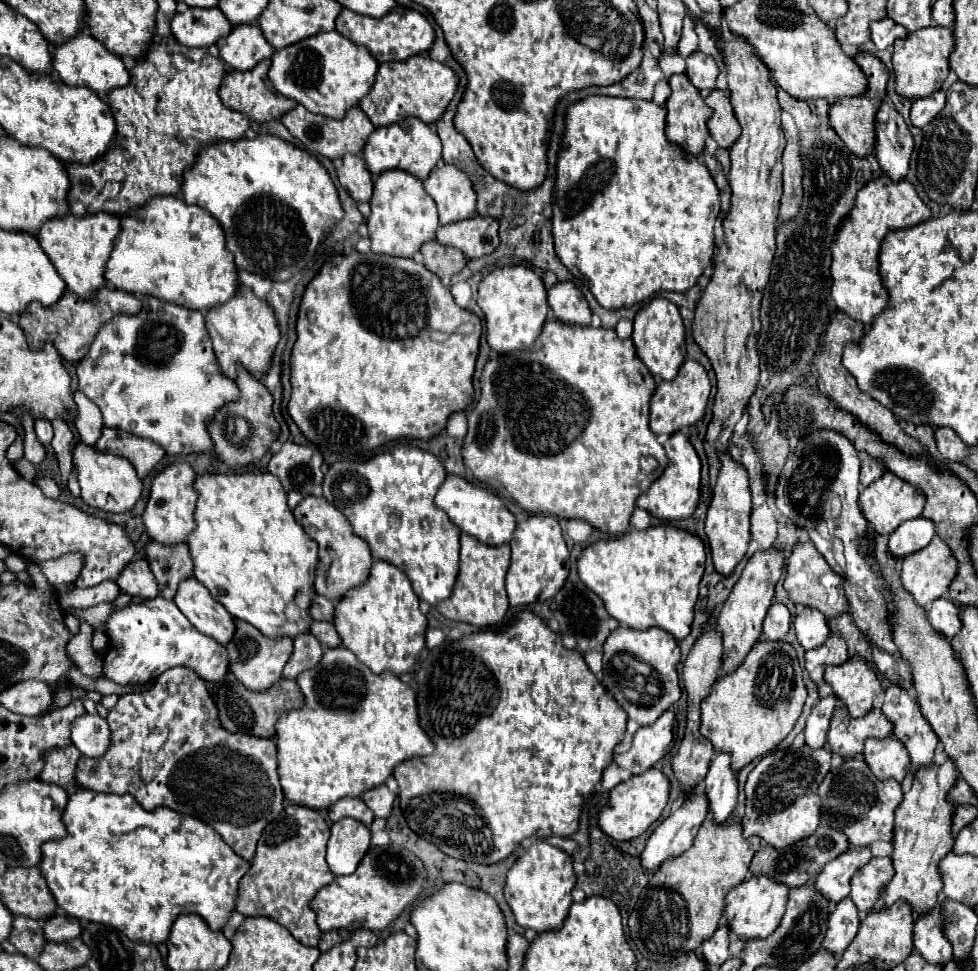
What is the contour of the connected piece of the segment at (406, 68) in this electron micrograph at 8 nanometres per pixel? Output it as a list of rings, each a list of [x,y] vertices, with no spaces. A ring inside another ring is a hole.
[[[416,55],[406,61],[380,65],[376,83],[372,91],[360,101],[360,107],[370,117],[374,127],[386,127],[398,123],[402,117],[418,117],[424,123],[434,125],[442,119],[456,91],[458,91],[458,75],[452,67],[430,59],[428,55]]]

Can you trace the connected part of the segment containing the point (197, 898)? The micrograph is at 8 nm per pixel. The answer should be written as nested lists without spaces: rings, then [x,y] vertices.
[[[78,789],[70,795],[64,809],[64,825],[68,835],[60,841],[46,841],[40,863],[42,875],[64,913],[76,919],[108,923],[136,943],[160,945],[168,941],[178,915],[200,915],[212,931],[222,931],[236,911],[236,891],[250,861],[240,859],[240,855],[200,819],[180,815],[168,807],[146,811],[132,795]]]

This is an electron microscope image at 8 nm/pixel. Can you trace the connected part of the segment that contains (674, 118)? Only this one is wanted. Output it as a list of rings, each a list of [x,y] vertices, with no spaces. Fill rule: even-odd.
[[[686,73],[672,75],[670,89],[672,95],[666,101],[666,137],[672,143],[678,143],[686,153],[698,155],[708,137],[706,121],[712,115],[712,109],[708,109],[700,91],[686,79]]]

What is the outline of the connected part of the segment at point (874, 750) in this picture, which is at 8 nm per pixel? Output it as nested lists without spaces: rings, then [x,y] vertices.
[[[892,735],[884,739],[866,739],[864,761],[880,781],[896,779],[902,783],[908,773],[908,751],[904,751],[904,745],[892,739]]]

